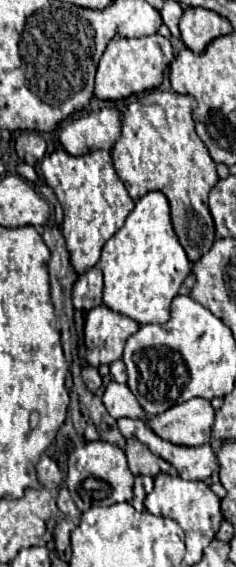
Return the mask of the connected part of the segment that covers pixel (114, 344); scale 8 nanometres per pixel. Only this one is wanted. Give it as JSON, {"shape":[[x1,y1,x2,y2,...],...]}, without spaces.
{"shape":[[96,306,86,316,84,342,88,352,88,362,92,366,110,364,122,358,126,340,140,328,132,318,110,310,108,306]]}

